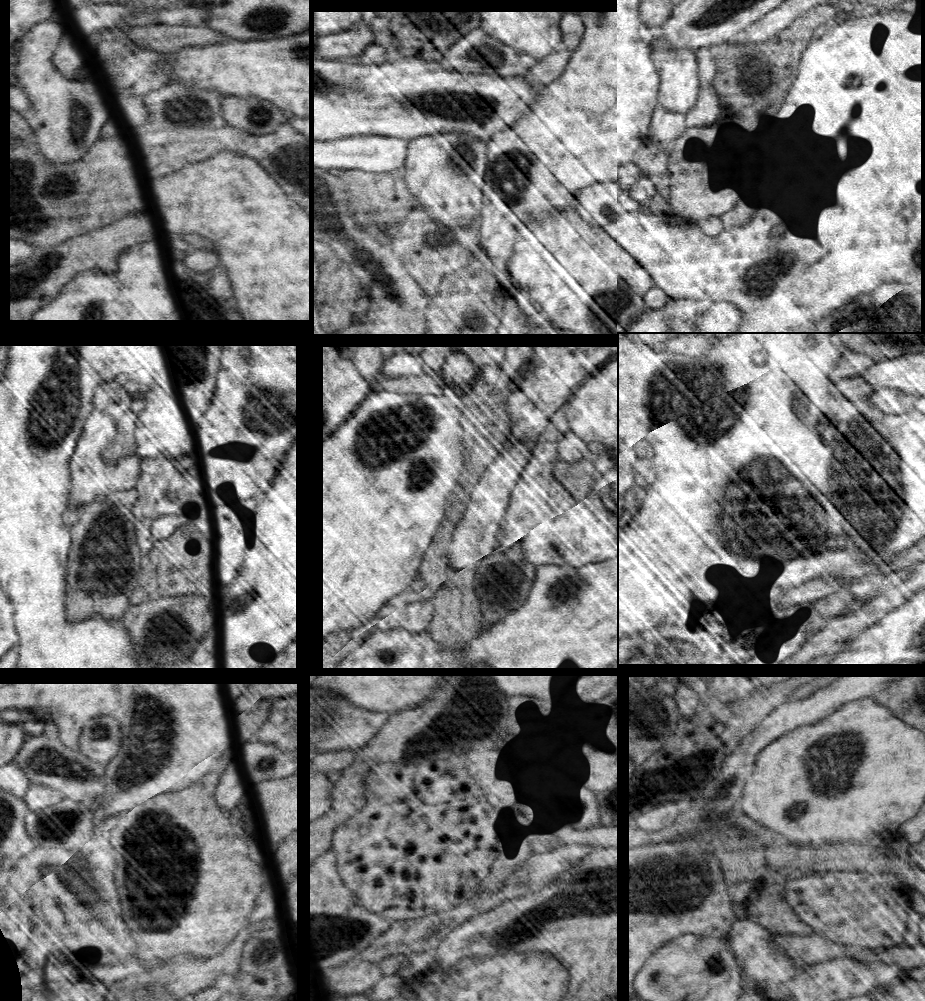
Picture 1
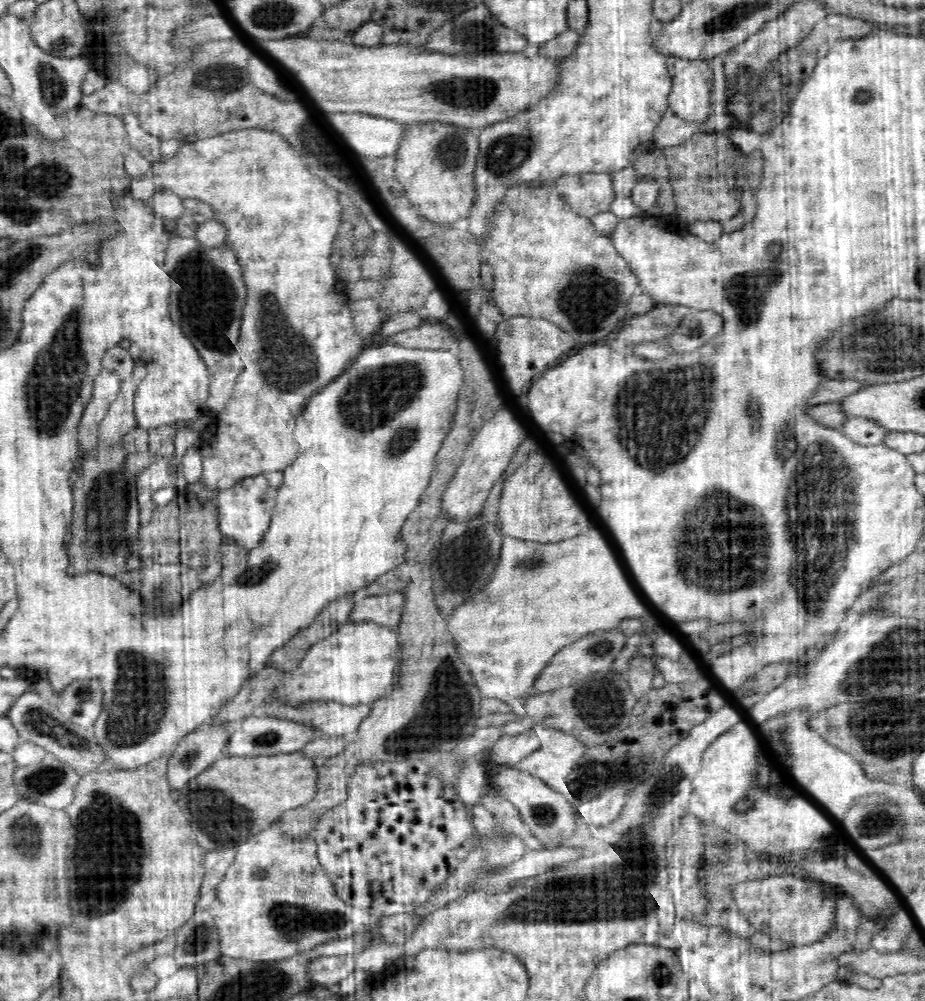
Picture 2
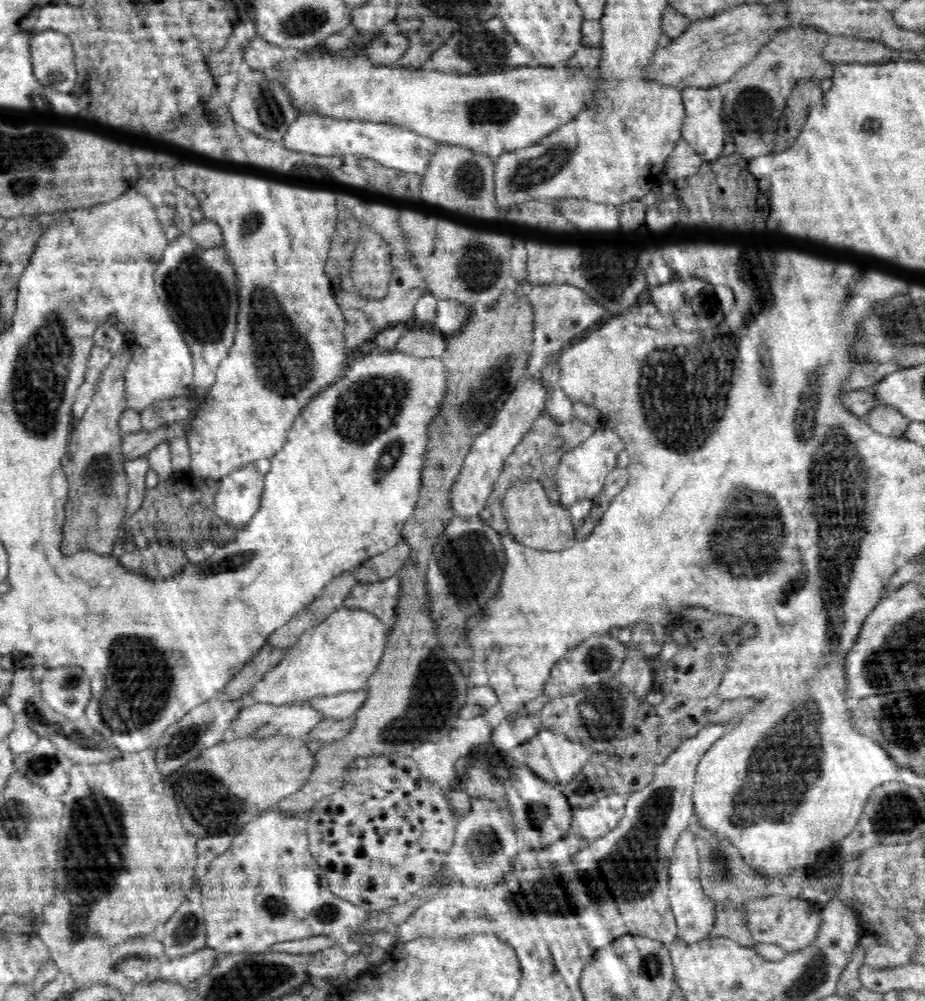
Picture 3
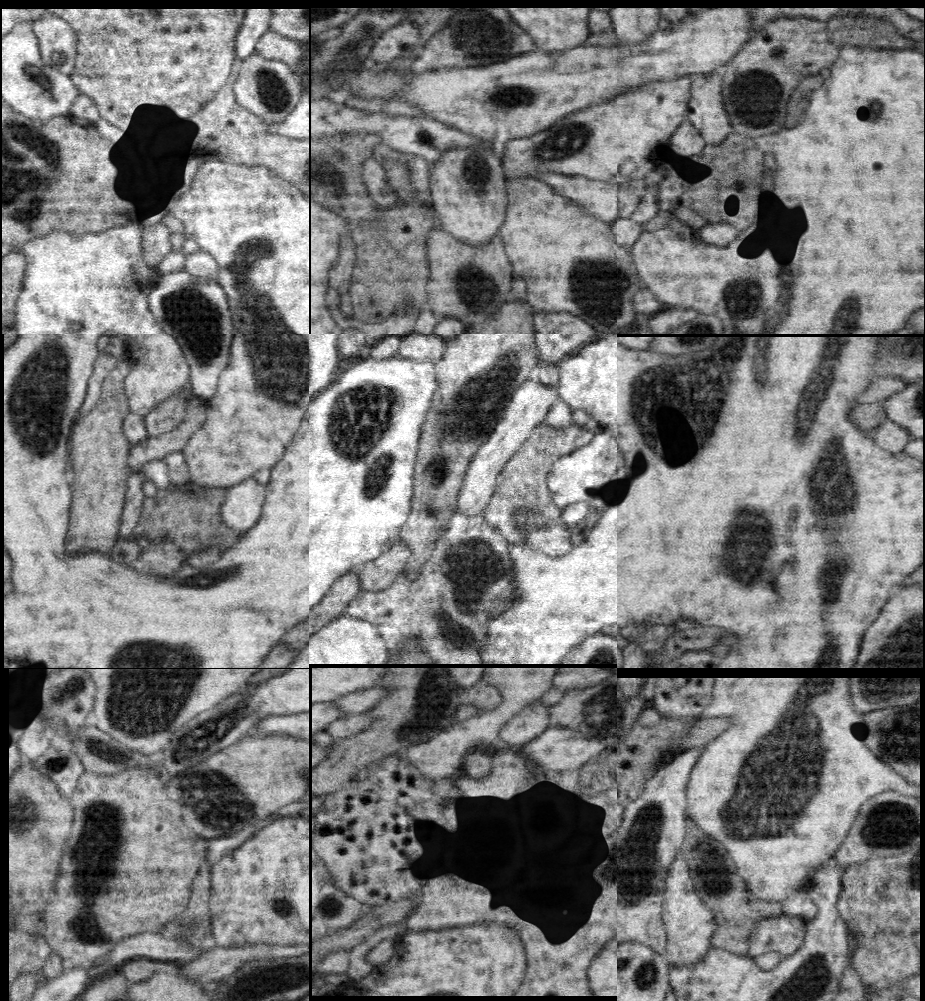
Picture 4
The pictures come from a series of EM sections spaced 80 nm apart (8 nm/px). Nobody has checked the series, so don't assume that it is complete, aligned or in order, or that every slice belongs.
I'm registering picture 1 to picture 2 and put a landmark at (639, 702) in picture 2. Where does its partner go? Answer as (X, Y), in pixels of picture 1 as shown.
(687, 711)

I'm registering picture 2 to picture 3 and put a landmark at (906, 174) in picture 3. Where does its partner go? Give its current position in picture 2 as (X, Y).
(899, 144)

